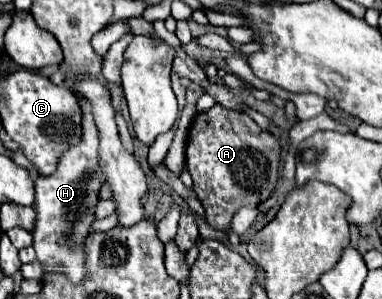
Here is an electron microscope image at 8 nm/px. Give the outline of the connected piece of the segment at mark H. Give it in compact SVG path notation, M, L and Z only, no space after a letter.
M79 99L83 111L83 139L79 145L71 147L59 161L59 167L53 175L37 177L35 187L35 211L37 221L33 229L33 247L37 259L45 265L45 273L61 271L73 283L79 283L85 277L85 251L83 241L89 235L89 227L95 221L93 209L97 205L97 193L103 185L103 175L99 169L99 137L93 123L91 105L85 99Z

